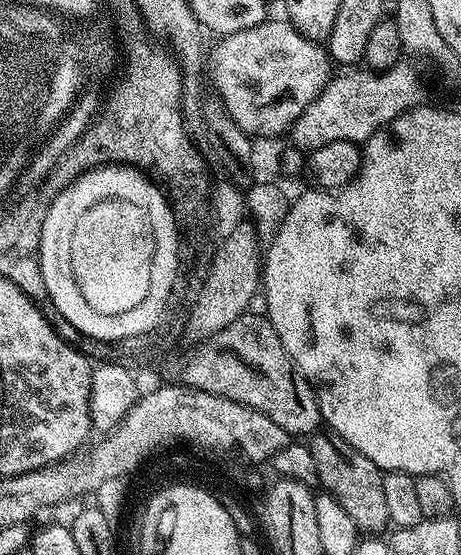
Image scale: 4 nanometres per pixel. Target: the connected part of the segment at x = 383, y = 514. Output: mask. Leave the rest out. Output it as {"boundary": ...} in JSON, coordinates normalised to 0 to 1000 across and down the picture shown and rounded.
{"boundary":[[[685,778],[672,784],[670,789],[670,805],[677,814],[679,829],[685,831],[685,847],[688,858],[692,859],[690,874],[698,877],[703,885],[711,890],[720,890],[720,894],[731,901],[731,908],[740,908],[740,915],[748,915],[748,923],[757,923],[757,932],[764,933],[766,944],[774,944],[774,951],[790,964],[796,966],[822,966],[833,959],[831,953],[842,953],[848,932],[844,930],[844,914],[835,908],[835,872],[831,870],[831,856],[833,849],[822,845],[818,836],[809,836],[809,829],[800,829],[800,822],[783,822],[783,814],[774,814],[774,807],[766,807],[766,800],[757,800],[753,795],[742,789],[740,784],[725,778],[707,778],[709,782],[701,782],[703,778]]]}

